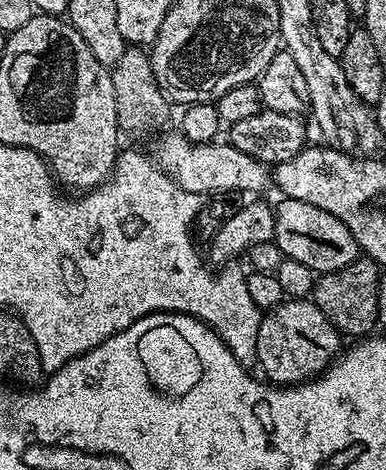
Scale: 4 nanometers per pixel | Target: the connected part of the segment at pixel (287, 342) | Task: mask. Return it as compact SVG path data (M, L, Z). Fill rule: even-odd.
M285 299L260 318L256 365L277 386L303 383L321 373L340 356L342 334L311 299Z

